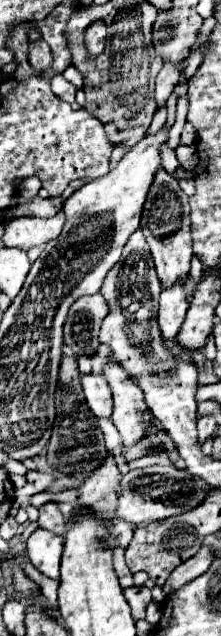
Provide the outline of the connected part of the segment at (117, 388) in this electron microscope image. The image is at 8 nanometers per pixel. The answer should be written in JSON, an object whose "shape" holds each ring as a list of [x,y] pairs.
{"shape":[[[115,362],[105,364],[103,376],[111,386],[113,402],[115,402],[111,420],[119,430],[123,444],[133,446],[149,434],[149,428],[153,424],[143,390],[135,382],[131,382],[125,370]]]}

